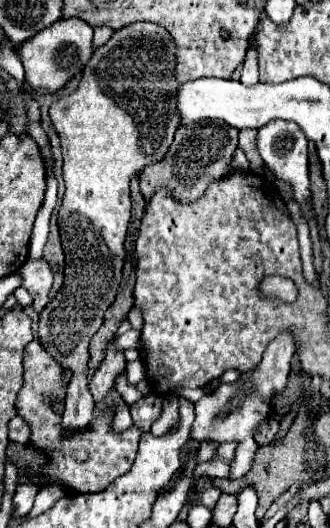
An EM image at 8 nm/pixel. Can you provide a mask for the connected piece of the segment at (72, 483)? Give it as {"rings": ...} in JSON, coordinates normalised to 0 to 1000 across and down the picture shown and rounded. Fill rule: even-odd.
{"rings":[[[103,642],[85,650],[73,665],[73,699],[79,699],[79,722],[55,748],[48,775],[55,786],[67,786],[91,813],[91,835],[109,839],[121,850],[139,850],[152,862],[152,877],[133,888],[133,915],[182,915],[200,926],[230,926],[242,934],[291,934],[327,922],[352,903],[376,900],[388,892],[394,862],[412,862],[424,816],[412,809],[382,813],[370,820],[339,820],[333,805],[339,794],[321,786],[303,786],[279,805],[267,805],[261,816],[230,824],[194,824],[182,813],[188,786],[164,782],[152,775],[152,763],[139,752],[158,756],[194,756],[200,729],[188,722],[188,695],[152,680],[145,669],[127,665],[121,646]]]}

